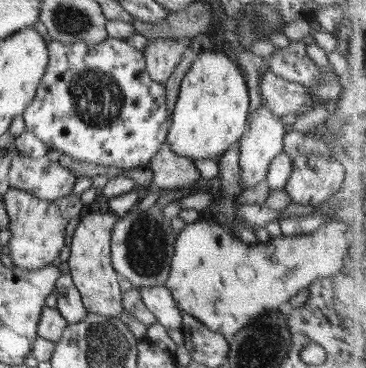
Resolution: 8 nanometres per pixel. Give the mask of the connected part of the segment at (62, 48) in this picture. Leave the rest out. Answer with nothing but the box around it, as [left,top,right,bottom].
[22,37,170,170]

